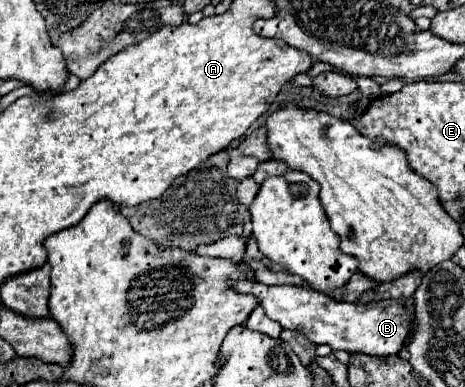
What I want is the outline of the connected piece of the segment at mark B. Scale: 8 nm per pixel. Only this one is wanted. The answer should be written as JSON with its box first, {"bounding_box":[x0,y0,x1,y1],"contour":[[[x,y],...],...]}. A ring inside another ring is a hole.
{"bounding_box":[230,280,412,356],"contour":[[[230,280],[234,290],[254,294],[266,316],[280,322],[282,328],[304,334],[314,344],[328,344],[332,350],[362,352],[370,356],[390,356],[406,344],[412,328],[412,314],[406,312],[404,302],[388,300],[380,304],[338,302],[308,286],[266,286],[256,280]]]}

